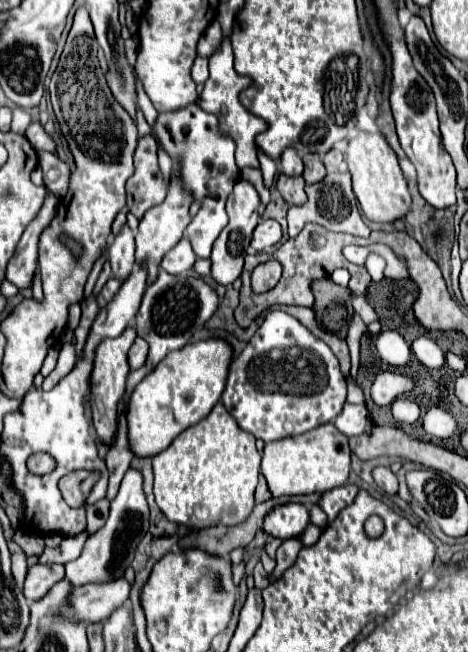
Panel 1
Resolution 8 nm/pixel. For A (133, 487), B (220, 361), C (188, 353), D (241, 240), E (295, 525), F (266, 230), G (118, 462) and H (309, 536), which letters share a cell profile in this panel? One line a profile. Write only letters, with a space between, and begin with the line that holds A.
A
B C
D
E
F
G
H

